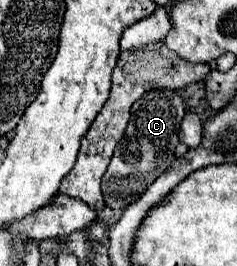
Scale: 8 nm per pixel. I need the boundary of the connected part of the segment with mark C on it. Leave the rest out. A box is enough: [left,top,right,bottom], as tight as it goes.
[102,89,184,209]

